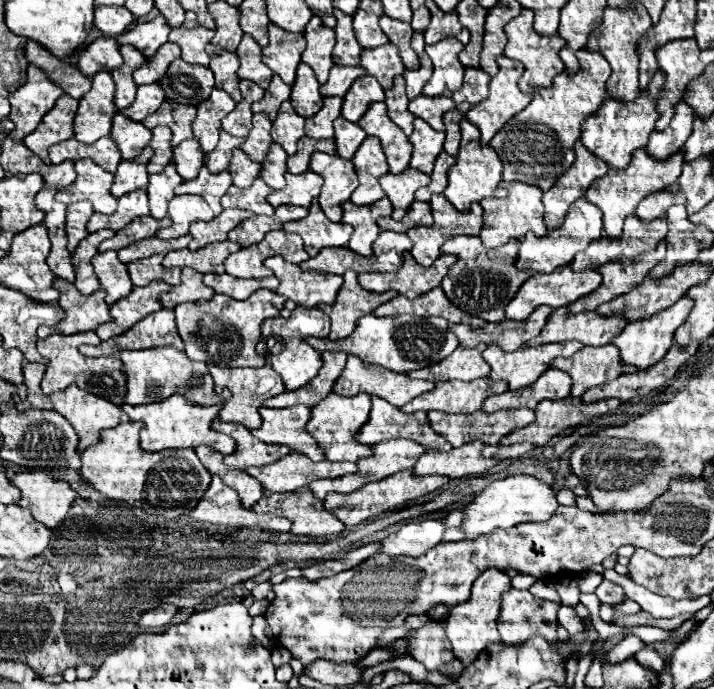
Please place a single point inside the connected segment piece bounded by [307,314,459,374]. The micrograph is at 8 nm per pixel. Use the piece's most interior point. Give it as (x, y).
(405, 343)

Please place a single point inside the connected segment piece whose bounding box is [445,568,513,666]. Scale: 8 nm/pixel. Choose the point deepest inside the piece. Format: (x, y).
(471, 626)

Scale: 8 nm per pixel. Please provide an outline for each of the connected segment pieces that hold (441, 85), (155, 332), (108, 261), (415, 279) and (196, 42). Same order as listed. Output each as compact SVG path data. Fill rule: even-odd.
M455 38L437 42L435 46L425 48L429 58L433 60L433 76L423 88L423 94L427 96L441 96L445 90L459 90L463 86L463 72L465 68L459 64L459 52L463 50L463 44Z
M159 310L155 314L149 314L127 332L97 346L81 346L79 352L83 356L111 356L121 350L145 350L155 346L173 346L177 350L183 350L183 340L177 334L173 310Z
M115 250L95 254L93 266L95 266L95 274L101 282L101 288L107 292L107 296L105 296L107 304L117 302L119 298L127 296L133 290L127 266L117 258Z
M405 254L405 262L395 274L359 274L361 288L369 292L385 292L395 290L397 294L407 296L409 300L437 288L441 284L443 276L437 272L437 268L421 268L411 254Z
M187 12L185 22L179 28L171 30L169 42L179 44L181 58L185 62L207 66L209 56L205 52L205 46L211 42L211 38L213 38L213 30L203 28L201 24L197 24L197 16L193 12Z

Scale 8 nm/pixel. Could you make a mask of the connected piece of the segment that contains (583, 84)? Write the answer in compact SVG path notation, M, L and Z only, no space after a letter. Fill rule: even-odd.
M581 50L577 60L581 68L575 76L563 72L553 80L551 88L539 88L531 104L513 116L491 140L489 146L503 162L503 180L531 184L547 192L575 162L573 144L581 136L581 124L603 106L607 98L605 84L611 76L611 68L601 54Z

